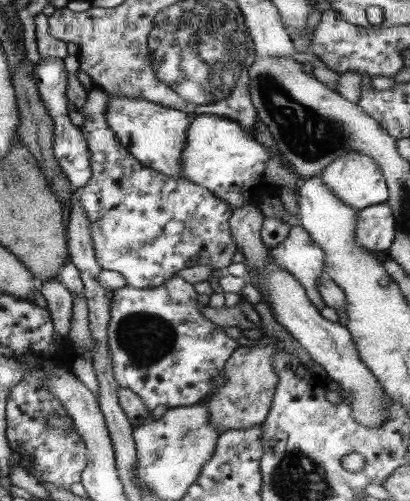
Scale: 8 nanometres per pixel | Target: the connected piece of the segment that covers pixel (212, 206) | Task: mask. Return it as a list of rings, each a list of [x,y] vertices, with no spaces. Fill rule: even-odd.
[[[95,87],[87,91],[86,102],[77,112],[85,119],[80,130],[84,135],[92,166],[92,177],[84,187],[75,189],[78,203],[86,210],[95,254],[102,269],[121,273],[128,286],[150,289],[166,283],[177,271],[194,265],[214,265],[214,269],[228,267],[237,252],[229,228],[233,210],[208,189],[188,179],[168,177],[142,165],[108,127],[106,109],[108,94]]]

